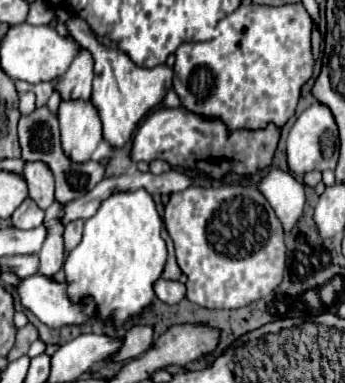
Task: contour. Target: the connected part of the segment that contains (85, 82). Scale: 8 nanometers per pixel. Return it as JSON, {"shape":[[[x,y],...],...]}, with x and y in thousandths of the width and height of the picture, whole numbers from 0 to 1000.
{"shape":[[[235,128],[212,154],[206,175],[188,196],[159,211],[159,232],[177,253],[194,258],[258,258],[264,253],[264,217],[270,217],[270,144],[252,128]]]}

